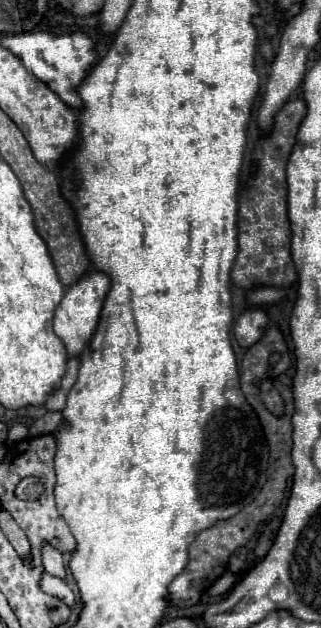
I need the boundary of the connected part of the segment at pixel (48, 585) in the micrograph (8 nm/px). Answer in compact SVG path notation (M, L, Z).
M43 572L39 586L41 586L41 590L43 590L45 594L51 594L51 596L61 598L67 606L71 606L71 604L75 602L75 596L73 596L71 588L69 588L61 578L57 578L57 576L51 576L51 574Z

